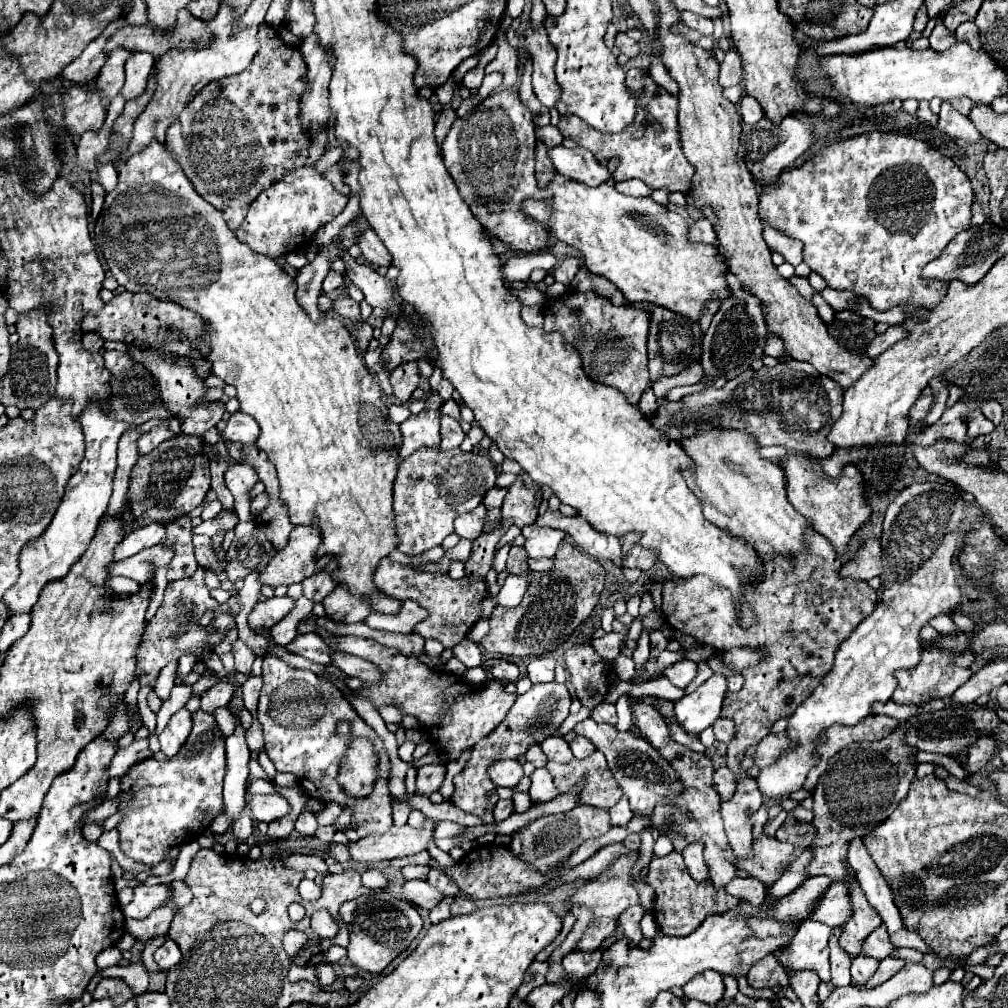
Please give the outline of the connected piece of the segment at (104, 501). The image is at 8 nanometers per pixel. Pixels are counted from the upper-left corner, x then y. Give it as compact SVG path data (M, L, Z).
M105 351L103 357L107 365L117 367L117 381L121 381L123 393L121 395L113 393L109 401L111 411L105 411L103 407L91 403L79 417L85 435L85 457L79 465L79 471L71 477L51 525L43 531L43 537L31 541L31 545L27 545L27 549L23 549L21 553L19 581L3 595L3 603L7 605L7 609L11 609L9 615L29 613L35 601L39 599L39 591L43 589L43 585L53 579L65 577L69 567L85 553L87 545L95 535L99 519L107 511L111 499L111 485L117 467L117 443L123 431L129 429L129 425L139 425L149 419L169 421L175 417L163 405L159 387L153 383L153 377L145 371L145 367L141 367L129 355L119 351Z

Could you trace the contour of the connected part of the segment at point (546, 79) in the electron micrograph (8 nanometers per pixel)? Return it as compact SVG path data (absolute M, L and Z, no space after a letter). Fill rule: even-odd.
M527 27L523 33L507 33L507 41L511 47L517 49L517 45L521 49L527 51L527 55L533 59L533 91L537 95L537 99L545 105L545 107L553 107L561 95L561 89L555 81L555 47L551 45L545 27Z

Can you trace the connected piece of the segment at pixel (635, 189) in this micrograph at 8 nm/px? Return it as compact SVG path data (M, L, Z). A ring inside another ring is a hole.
M631 179L615 183L615 189L624 195L649 197L652 190L641 180Z

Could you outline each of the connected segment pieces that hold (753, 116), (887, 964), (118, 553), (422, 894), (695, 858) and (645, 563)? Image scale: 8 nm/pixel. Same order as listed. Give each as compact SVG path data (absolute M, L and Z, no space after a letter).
M745 95L739 101L739 115L743 123L757 123L763 117L763 111L761 111L761 105L753 97Z
M887 957L887 959L883 959L881 961L881 965L879 965L879 969L875 971L875 975L867 981L867 985L863 985L865 989L871 989L871 987L877 987L877 985L881 985L881 983L885 983L891 975L895 975L899 969L903 969L903 965L905 965L905 961L903 959L897 959L897 957Z
M151 523L151 525L145 525L143 529L135 529L115 547L115 559L117 561L127 559L145 547L153 547L161 543L163 537L165 537L165 525L159 525L159 523Z
M405 881L403 899L407 899L423 911L429 911L443 899L443 893L439 893L439 889L435 889L427 881Z
M701 841L689 843L683 849L683 859L685 859L685 865L687 865L687 869L695 881L709 879L709 869L707 869L705 859L703 859L703 843Z
M635 545L627 559L623 561L623 567L635 567L635 569L651 569L655 565L655 551L653 549L643 549L641 545Z

